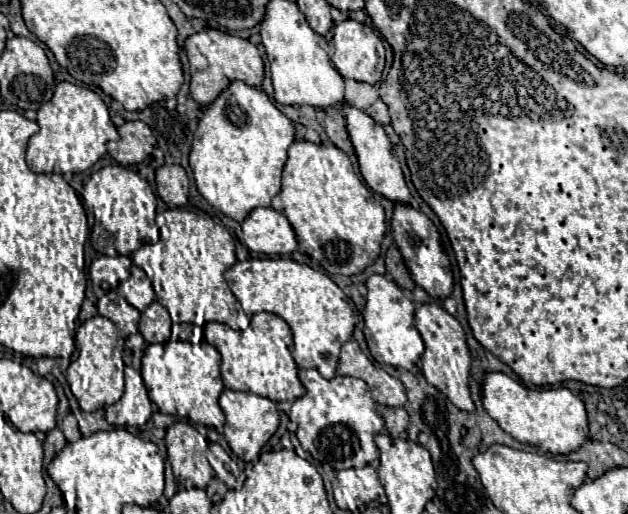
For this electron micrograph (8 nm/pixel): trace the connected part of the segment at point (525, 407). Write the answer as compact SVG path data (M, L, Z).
M492 372L484 378L482 402L486 412L500 424L504 432L522 444L538 446L550 454L570 454L588 438L588 418L584 402L564 386L556 388L528 388L518 380Z

